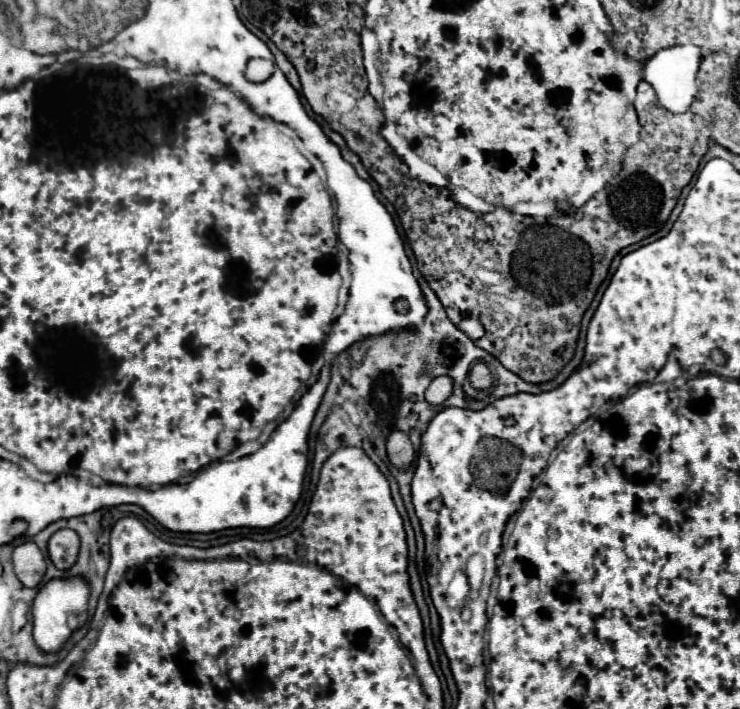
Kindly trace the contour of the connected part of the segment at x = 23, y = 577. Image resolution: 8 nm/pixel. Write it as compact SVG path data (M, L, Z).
M24 542L14 548L12 554L14 574L26 588L36 588L46 572L46 562L40 548L34 542Z

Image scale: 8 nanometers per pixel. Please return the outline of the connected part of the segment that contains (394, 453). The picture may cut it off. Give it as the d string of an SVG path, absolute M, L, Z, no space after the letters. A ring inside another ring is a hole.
M392 432L386 448L388 448L388 458L390 458L392 466L396 466L402 472L406 472L412 466L416 452L414 452L412 442L408 440L408 436L404 432Z

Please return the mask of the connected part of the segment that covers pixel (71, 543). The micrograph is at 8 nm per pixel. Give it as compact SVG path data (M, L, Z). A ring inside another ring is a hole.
M70 528L58 530L56 534L52 534L48 542L48 556L58 570L70 570L76 564L78 550L80 550L80 538Z

